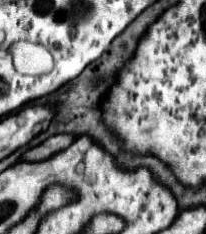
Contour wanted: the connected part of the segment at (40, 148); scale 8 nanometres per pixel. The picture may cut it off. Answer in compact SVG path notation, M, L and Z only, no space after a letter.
M65 133L51 135L47 141L43 141L43 143L39 143L37 147L25 151L25 155L23 155L21 159L23 159L23 161L41 161L41 159L47 159L47 157L59 153L61 149L65 149L65 147L67 147L69 143L73 143L73 141L75 141L75 139L69 137L69 133L67 133L67 135L65 135Z

